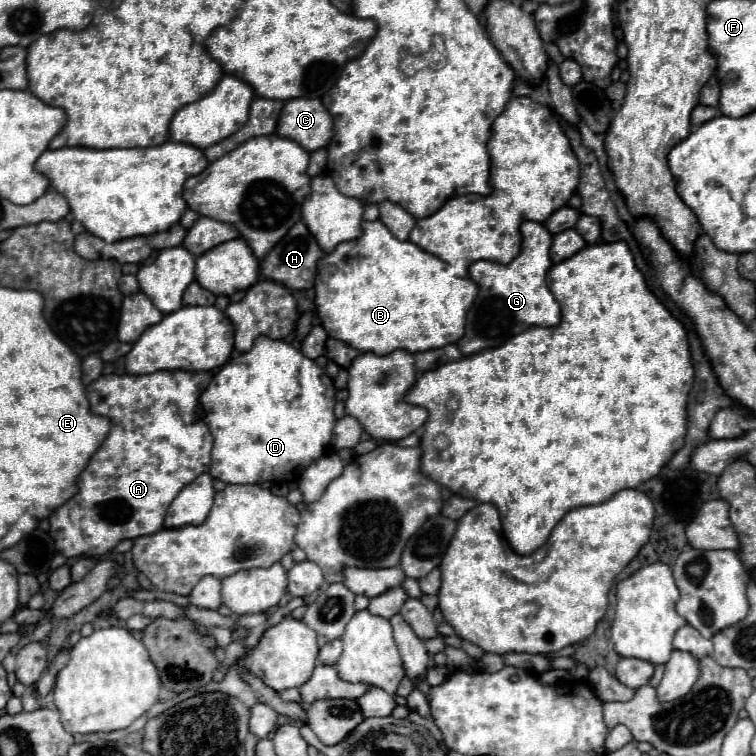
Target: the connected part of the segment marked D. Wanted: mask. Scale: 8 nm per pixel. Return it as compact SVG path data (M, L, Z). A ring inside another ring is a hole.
M257 337L251 351L241 353L237 357L233 357L231 361L227 361L209 381L209 385L205 387L205 391L199 397L199 409L203 411L203 421L207 423L209 431L213 433L213 451L211 451L211 469L209 475L213 475L215 479L221 479L225 483L275 483L275 481L294 481L299 479L299 473L313 461L317 461L321 455L327 453L329 441L331 441L331 433L335 427L335 415L333 415L333 405L335 405L335 387L333 381L329 379L329 375L315 365L315 361L307 359L299 349L291 347L285 341L273 341L271 337Z

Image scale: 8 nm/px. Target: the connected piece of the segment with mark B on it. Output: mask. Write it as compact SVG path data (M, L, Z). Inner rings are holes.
M363 221L363 235L359 239L339 243L331 253L327 253L317 265L317 279L317 317L329 337L343 341L357 351L381 357L395 349L419 353L457 343L463 337L467 311L477 297L477 285L469 277L451 275L447 263L419 249L411 241L399 241L381 221Z

